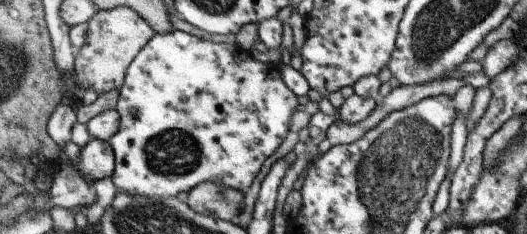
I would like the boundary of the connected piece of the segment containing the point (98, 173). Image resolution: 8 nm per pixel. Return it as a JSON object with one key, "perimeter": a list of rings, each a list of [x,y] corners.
{"perimeter":[[[91,138],[79,152],[80,159],[72,164],[75,171],[91,176],[95,181],[110,178],[114,170],[114,157],[107,141]]]}

